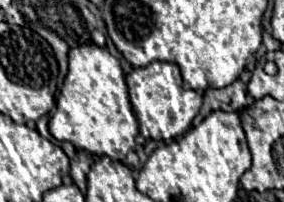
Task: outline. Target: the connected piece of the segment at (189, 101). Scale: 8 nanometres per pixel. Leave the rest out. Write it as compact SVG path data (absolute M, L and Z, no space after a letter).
M153 61L147 67L133 69L127 75L127 87L133 113L141 127L141 135L153 141L171 143L173 139L183 135L191 127L191 121L199 113L203 101L201 95L197 95L193 89L183 87L183 77L179 73L179 67L167 61Z

